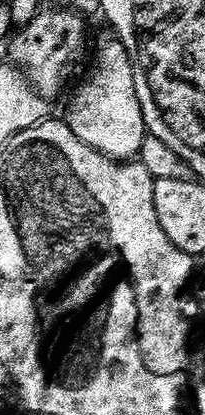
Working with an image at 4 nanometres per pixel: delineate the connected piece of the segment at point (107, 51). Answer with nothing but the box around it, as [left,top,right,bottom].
[63,35,147,160]

